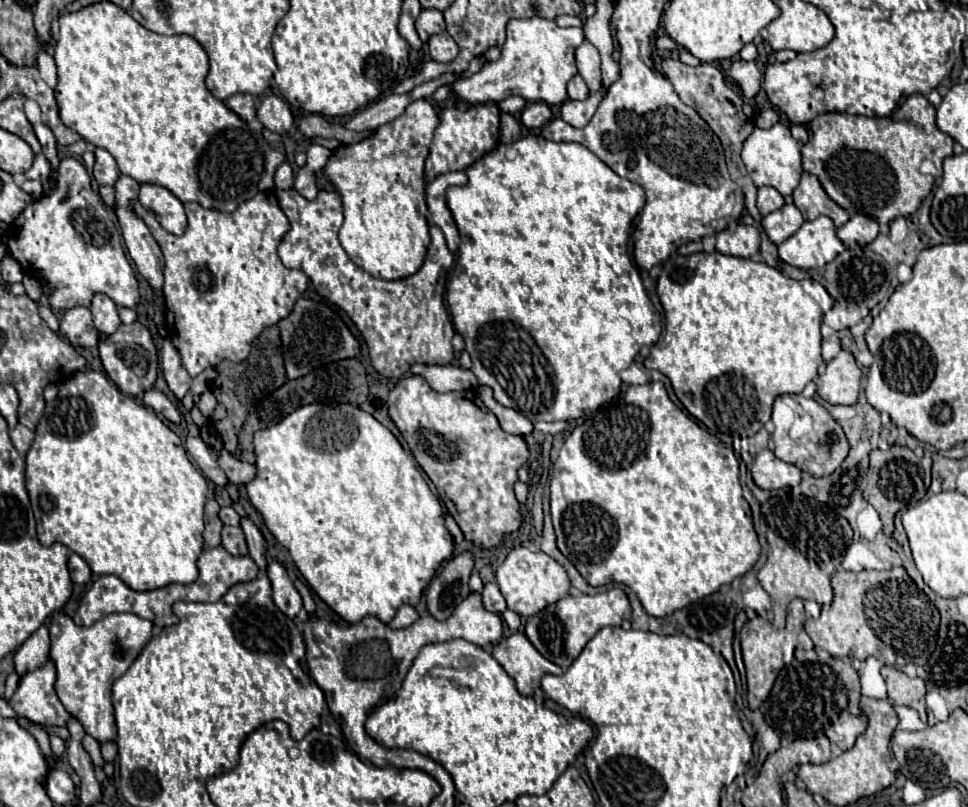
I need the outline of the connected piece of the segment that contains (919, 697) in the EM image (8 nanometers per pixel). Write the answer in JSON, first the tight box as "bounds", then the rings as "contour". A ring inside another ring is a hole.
{"bounds":[884,668,926,722],"contour":[[[884,668],[884,680],[888,684],[888,698],[894,704],[908,706],[918,712],[920,720],[926,722],[926,704],[924,704],[924,680],[922,678],[908,678],[904,672],[896,668]]]}

